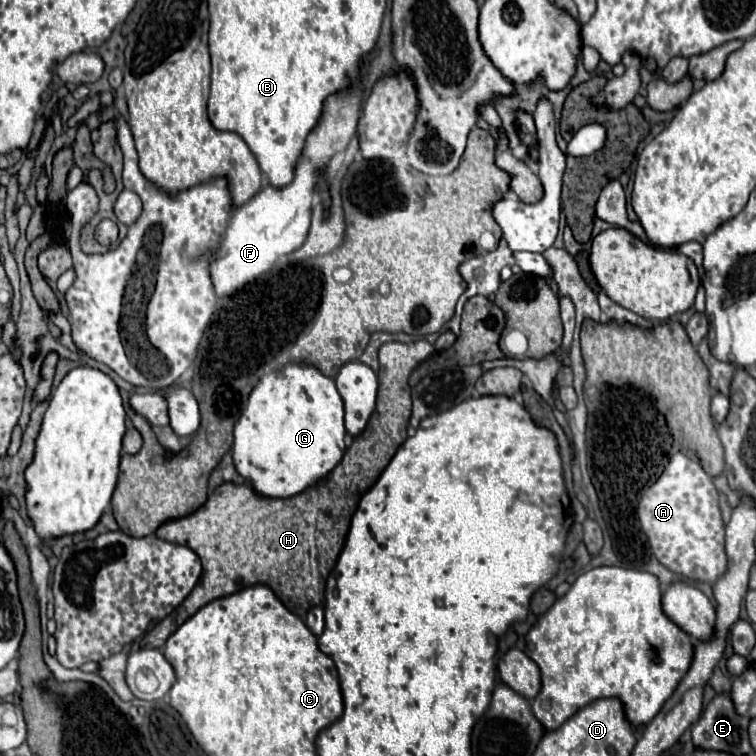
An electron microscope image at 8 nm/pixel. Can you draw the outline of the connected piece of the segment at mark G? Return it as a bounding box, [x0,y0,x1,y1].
[234,363,344,497]

